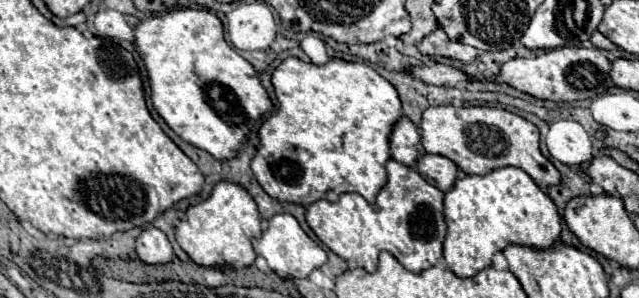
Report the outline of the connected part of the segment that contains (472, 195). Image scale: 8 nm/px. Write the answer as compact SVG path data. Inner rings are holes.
M499 167L487 175L461 175L445 193L447 237L443 259L457 277L473 277L491 265L491 257L509 243L547 249L559 241L561 217L551 197L517 167Z

